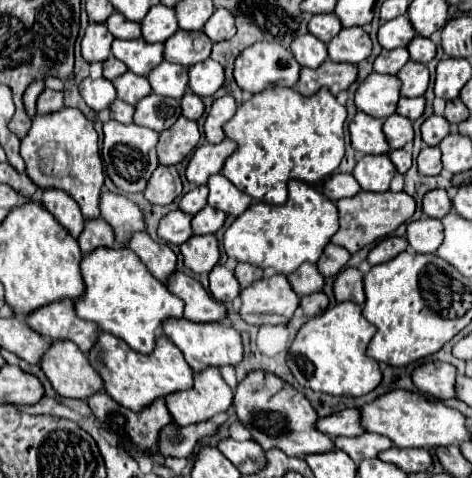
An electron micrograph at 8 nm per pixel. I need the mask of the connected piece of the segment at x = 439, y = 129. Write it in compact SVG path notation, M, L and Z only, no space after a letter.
M429 116L421 126L421 136L427 146L437 146L449 134L449 124L443 116Z

